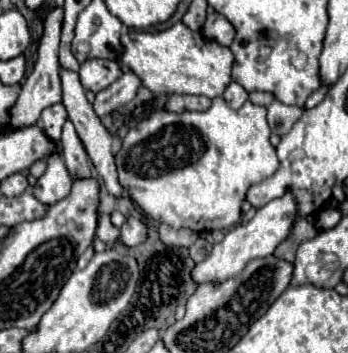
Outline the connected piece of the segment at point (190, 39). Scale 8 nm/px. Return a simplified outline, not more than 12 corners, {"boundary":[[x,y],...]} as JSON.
{"boundary":[[181,22],[121,36],[119,64],[155,94],[217,98],[231,50]]}

